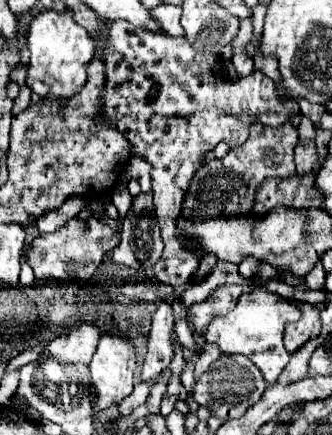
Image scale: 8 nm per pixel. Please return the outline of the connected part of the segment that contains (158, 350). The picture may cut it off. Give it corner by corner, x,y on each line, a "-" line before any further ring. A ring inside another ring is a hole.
159,307
157,313
153,315
153,323
149,331
149,345
141,369
141,381
149,381
161,375
169,367
173,359
171,331
173,331
173,311
171,307

